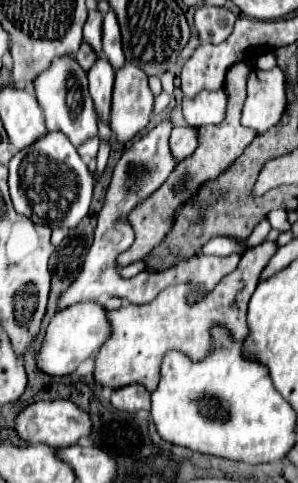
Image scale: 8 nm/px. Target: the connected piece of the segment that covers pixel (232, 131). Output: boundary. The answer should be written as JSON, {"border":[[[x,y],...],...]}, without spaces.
{"border":[[[246,62],[234,64],[228,70],[226,80],[224,80],[224,90],[226,90],[226,96],[228,96],[226,118],[220,124],[216,124],[216,126],[200,126],[198,128],[198,148],[194,150],[194,154],[190,158],[182,160],[172,170],[170,178],[160,186],[160,190],[150,194],[150,198],[146,198],[146,202],[140,202],[126,216],[126,222],[130,222],[136,238],[134,238],[134,244],[126,252],[122,252],[118,256],[118,268],[146,258],[146,254],[150,254],[164,240],[164,236],[168,234],[176,208],[180,208],[194,194],[194,190],[198,190],[206,180],[214,180],[218,174],[222,174],[240,156],[240,150],[244,150],[254,140],[256,130],[244,128],[240,124],[242,106],[244,106],[244,100],[246,100],[246,80],[248,80],[248,74],[250,74],[250,66]]]}

